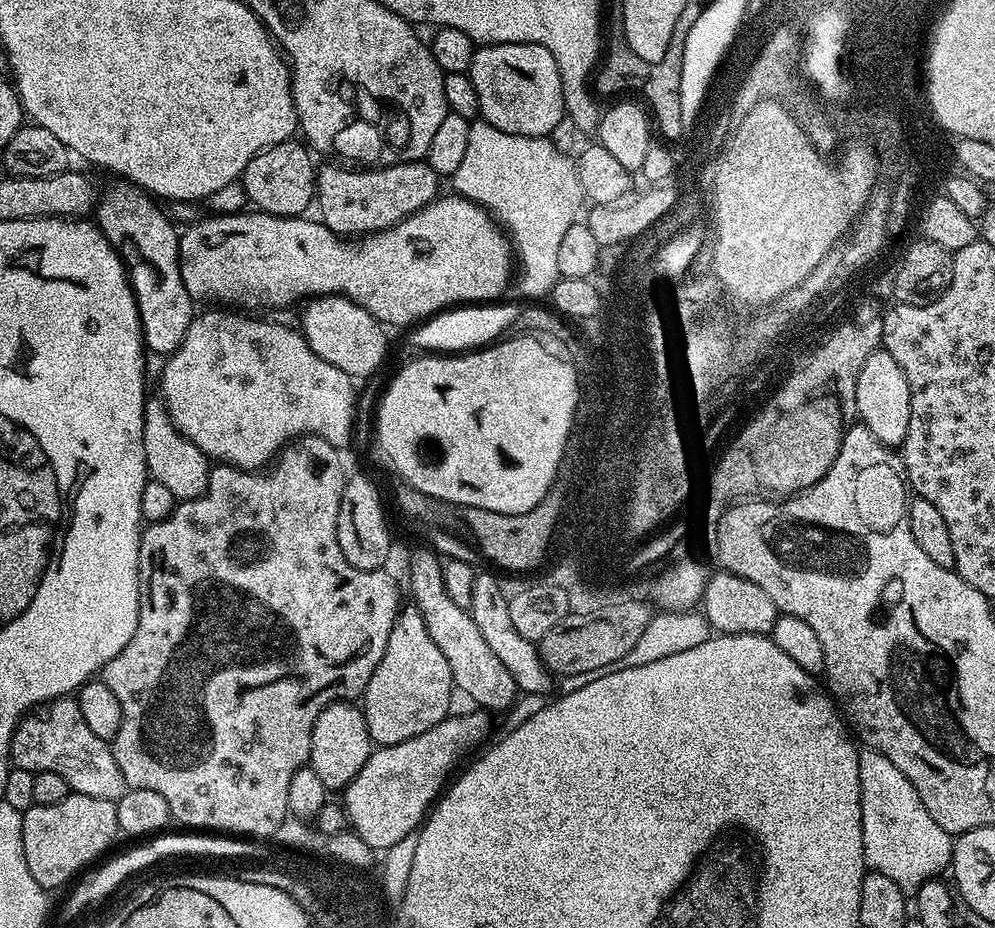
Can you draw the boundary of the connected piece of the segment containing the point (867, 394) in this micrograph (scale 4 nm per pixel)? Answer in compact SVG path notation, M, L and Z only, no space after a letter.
M886 351L872 352L860 365L856 383L856 414L859 423L865 424L878 442L886 446L903 445L906 430L910 430L910 386L906 382L906 374L902 374L902 366L898 366Z

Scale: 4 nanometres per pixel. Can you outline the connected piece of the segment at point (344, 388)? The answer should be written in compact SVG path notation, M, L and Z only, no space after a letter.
M216 310L220 312L204 312L193 315L190 326L186 330L186 338L174 350L172 355L163 361L164 373L160 376L160 392L164 402L164 408L170 414L173 426L182 433L202 454L208 456L209 461L229 464L235 468L247 468L260 470L271 465L280 455L285 444L293 441L298 436L321 436L326 442L330 442L337 450L344 447L352 440L352 423L356 420L356 388L353 377L347 376L338 366L326 362L326 358L320 358L308 345L308 339L303 331L287 328L284 324L275 324L272 320L255 320L255 315L241 314L236 310Z

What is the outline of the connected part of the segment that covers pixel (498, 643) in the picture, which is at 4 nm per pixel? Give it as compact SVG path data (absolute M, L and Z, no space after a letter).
M483 572L477 573L469 612L483 638L486 639L486 644L490 646L490 650L494 651L506 670L510 671L510 676L514 678L517 689L521 693L528 694L546 693L552 684L552 674L541 662L537 645L533 641L522 638L514 630L514 624L510 619L509 597L505 589L502 590L496 577L483 574Z

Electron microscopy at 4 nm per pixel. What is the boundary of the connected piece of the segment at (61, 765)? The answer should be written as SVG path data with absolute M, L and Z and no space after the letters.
M72 698L49 700L47 704L27 713L16 727L16 734L12 738L10 760L15 767L24 768L33 774L37 772L59 774L60 777L66 778L71 791L86 794L90 798L117 801L126 791L122 770L118 770L118 762L112 753L111 743L98 738L98 734L94 734L90 726L86 726L82 719L82 710L78 710L76 701Z

